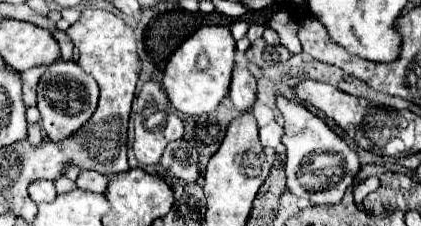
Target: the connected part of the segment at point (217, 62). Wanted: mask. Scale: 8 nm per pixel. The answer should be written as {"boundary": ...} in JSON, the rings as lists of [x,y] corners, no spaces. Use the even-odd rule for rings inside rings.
{"boundary":[[[203,25],[171,55],[163,71],[163,89],[171,105],[183,115],[203,115],[217,109],[229,93],[231,73],[235,67],[235,39],[229,27]]]}

